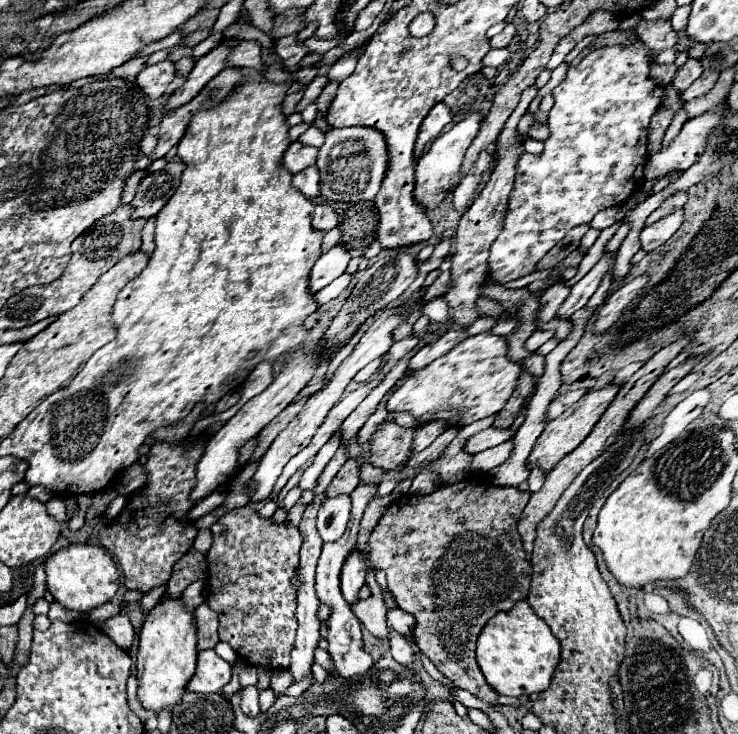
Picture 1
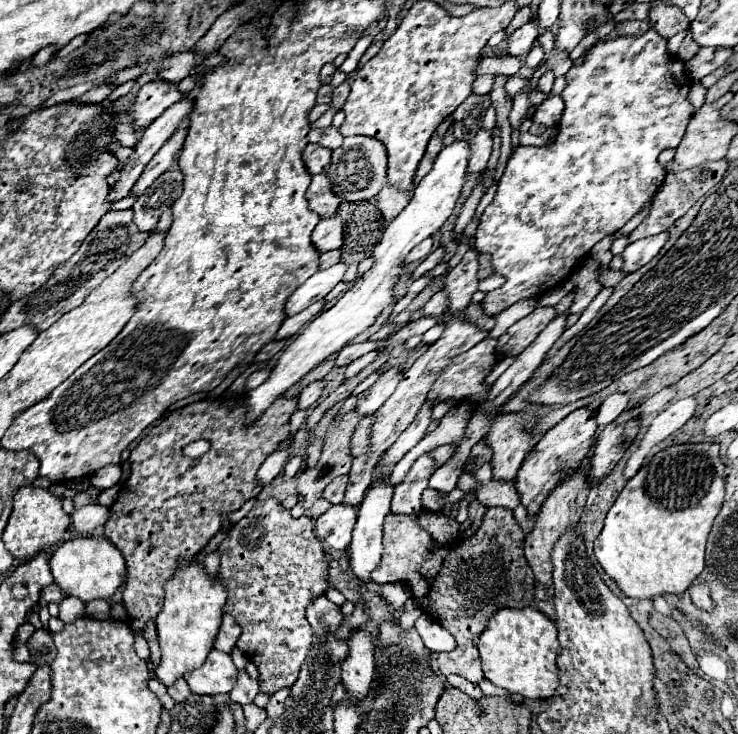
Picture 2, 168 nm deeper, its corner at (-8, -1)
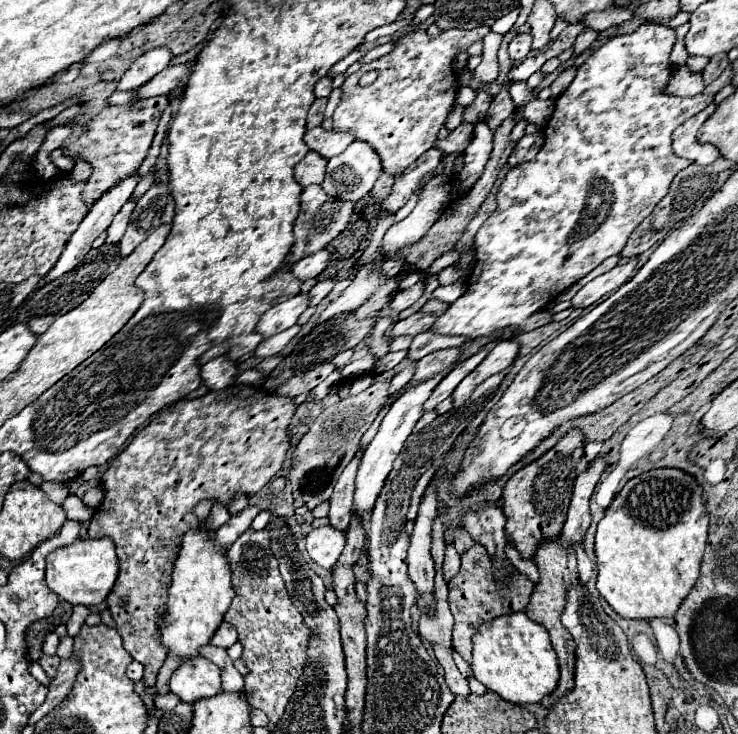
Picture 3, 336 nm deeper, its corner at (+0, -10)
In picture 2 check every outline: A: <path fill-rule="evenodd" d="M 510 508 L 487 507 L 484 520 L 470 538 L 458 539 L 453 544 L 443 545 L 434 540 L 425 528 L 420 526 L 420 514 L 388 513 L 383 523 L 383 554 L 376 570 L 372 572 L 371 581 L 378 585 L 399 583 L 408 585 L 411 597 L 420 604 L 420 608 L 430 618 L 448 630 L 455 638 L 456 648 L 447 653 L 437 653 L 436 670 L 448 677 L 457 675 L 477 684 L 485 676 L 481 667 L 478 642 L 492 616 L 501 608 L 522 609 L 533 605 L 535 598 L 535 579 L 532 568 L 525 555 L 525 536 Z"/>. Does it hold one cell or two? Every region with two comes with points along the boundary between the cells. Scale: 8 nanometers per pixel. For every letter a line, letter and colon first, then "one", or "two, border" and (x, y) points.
A: one

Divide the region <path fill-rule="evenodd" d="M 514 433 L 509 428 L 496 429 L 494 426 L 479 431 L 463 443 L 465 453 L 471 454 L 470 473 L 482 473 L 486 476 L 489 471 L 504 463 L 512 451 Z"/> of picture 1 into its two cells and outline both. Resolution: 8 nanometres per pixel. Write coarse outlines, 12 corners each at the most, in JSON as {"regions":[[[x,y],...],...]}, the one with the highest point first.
{"regions":[[[494,426],[466,439],[463,450],[475,454],[514,438],[509,428]],[[513,441],[471,454],[470,473],[489,471],[508,459]]]}

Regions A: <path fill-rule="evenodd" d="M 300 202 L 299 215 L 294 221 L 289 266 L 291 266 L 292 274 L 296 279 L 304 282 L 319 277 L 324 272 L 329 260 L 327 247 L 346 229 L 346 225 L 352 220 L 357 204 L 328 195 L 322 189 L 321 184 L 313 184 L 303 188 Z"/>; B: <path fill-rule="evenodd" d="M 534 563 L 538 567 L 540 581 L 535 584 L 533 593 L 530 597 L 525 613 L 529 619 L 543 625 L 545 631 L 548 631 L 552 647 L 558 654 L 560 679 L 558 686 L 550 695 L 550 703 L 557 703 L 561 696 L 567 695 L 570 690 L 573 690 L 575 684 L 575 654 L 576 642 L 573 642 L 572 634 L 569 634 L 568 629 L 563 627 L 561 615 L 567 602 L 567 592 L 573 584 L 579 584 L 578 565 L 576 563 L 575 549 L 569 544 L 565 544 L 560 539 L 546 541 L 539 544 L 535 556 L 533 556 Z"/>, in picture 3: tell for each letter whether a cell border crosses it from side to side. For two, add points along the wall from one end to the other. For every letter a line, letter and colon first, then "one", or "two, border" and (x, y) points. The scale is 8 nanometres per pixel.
A: two, border (326, 249), (321, 248), (311, 254), (303, 255), (291, 266)
B: one

